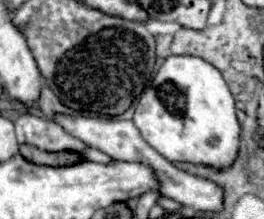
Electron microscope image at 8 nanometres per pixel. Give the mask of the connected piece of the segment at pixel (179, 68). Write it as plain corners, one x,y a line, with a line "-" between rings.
170,56
138,98
134,124
142,138
170,162
230,168
240,150
240,124
220,72
196,56

